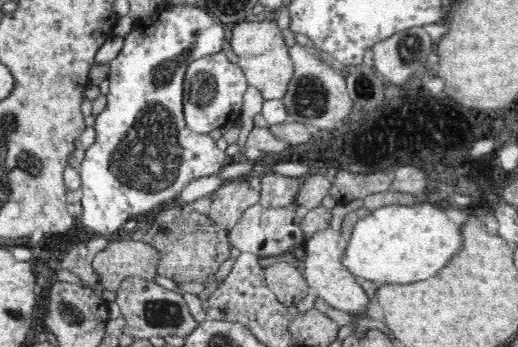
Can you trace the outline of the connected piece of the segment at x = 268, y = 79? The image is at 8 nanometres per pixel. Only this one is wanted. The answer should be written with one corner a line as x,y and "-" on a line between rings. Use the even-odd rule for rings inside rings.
251,16
237,21
232,27
231,46
238,57
238,65
246,76
247,85
258,88
266,100
282,99
293,74
293,63
288,46
272,17

